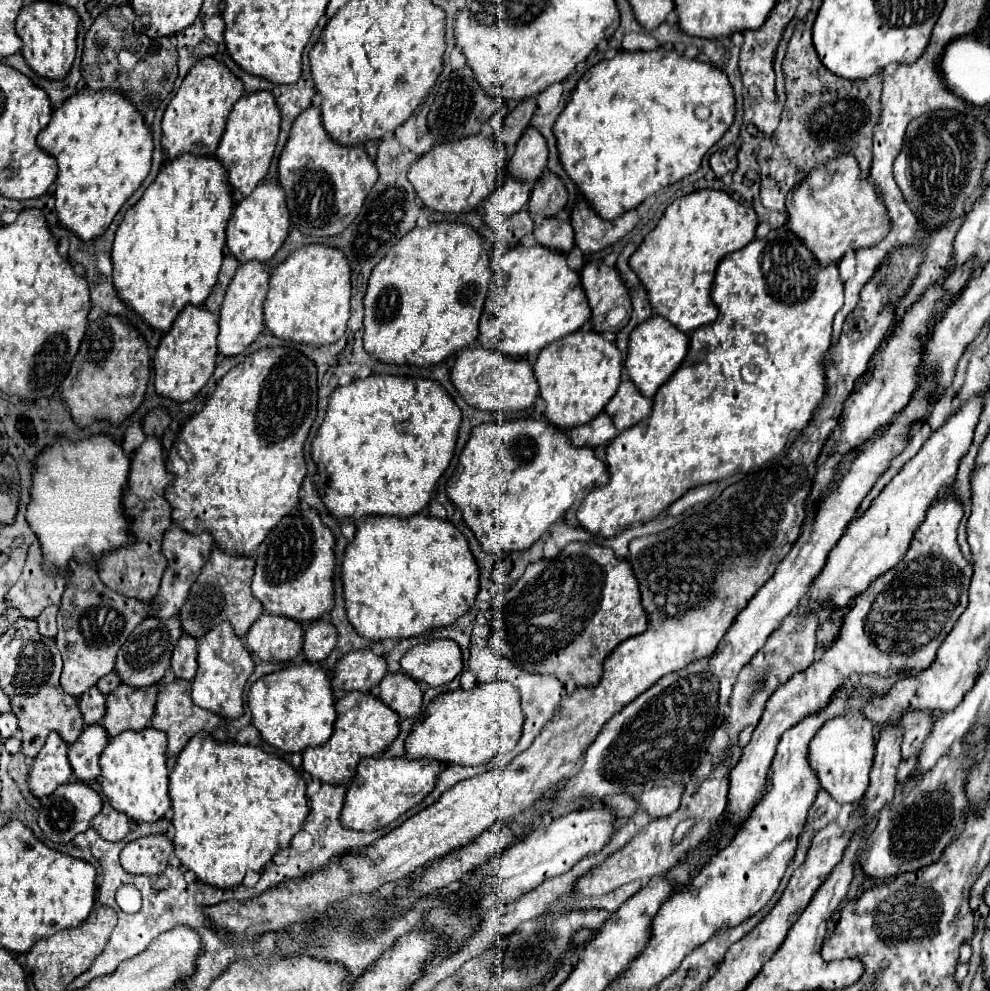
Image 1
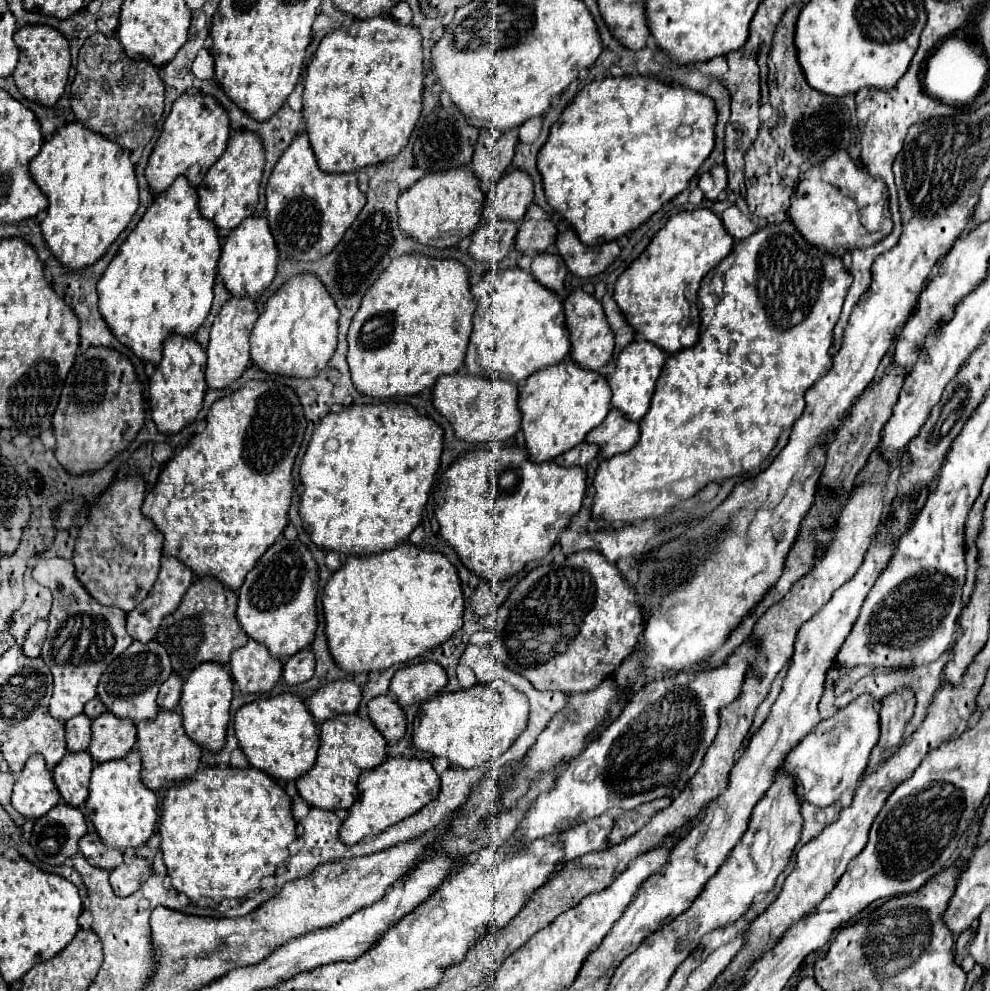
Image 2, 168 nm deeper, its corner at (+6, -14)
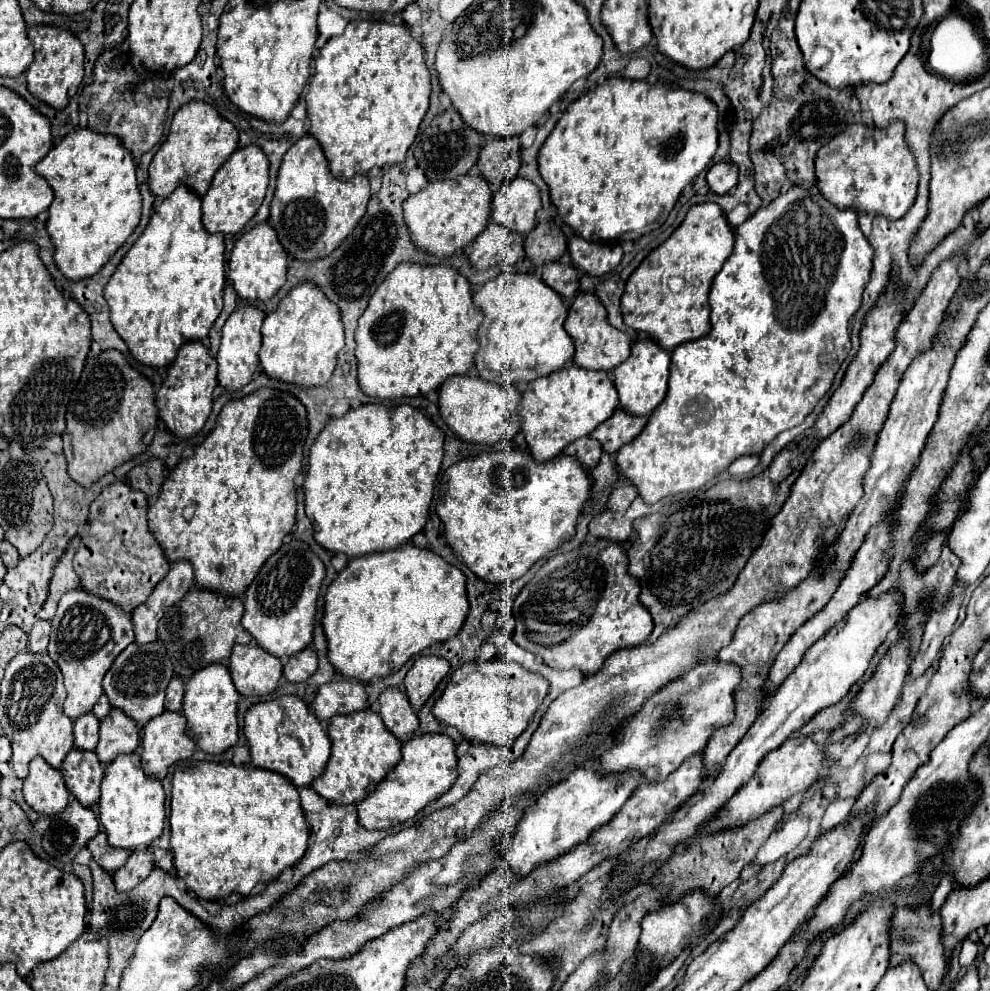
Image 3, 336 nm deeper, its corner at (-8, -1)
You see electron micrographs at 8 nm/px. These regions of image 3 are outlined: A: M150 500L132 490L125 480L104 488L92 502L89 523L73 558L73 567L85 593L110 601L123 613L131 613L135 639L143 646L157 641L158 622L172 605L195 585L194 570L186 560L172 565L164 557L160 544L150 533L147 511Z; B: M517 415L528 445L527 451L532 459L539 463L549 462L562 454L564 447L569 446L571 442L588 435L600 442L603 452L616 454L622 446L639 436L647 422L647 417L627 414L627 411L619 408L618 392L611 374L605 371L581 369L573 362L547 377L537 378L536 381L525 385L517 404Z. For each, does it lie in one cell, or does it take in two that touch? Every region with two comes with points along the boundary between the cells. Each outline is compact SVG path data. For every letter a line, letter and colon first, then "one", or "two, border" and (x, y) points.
A: two, border (171, 565), (167, 574), (146, 600), (131, 613)
B: two, border (618, 406), (603, 421), (589, 435)

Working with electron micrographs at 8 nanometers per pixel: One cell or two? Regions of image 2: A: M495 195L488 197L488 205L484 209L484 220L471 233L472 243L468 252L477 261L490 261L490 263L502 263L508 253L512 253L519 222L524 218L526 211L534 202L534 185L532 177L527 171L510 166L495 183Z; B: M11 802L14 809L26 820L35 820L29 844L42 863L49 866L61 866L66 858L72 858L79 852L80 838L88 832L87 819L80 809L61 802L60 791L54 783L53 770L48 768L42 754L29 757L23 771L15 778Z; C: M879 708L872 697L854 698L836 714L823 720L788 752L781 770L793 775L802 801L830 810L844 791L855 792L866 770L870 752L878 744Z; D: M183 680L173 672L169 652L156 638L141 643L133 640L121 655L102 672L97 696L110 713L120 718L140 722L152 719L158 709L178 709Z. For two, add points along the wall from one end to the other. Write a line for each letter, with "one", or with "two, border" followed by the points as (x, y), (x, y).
A: two, border (482, 221), (506, 218), (517, 223)
B: two, border (61, 802), (58, 802), (48, 812), (34, 819)
C: one
D: two, border (173, 672), (161, 683), (158, 689), (156, 703), (159, 707)

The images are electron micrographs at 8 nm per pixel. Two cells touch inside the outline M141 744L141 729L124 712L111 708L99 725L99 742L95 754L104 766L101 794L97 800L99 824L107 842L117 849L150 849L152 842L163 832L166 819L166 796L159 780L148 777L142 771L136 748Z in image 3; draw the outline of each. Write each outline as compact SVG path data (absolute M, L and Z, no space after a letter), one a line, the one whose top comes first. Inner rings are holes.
M111 708L99 725L95 754L103 766L119 756L130 754L141 744L141 729L124 712Z
M119 754L113 762L104 766L101 794L97 800L97 818L108 844L128 851L139 847L150 849L152 842L163 832L166 819L165 800L162 783L142 771L139 754Z

